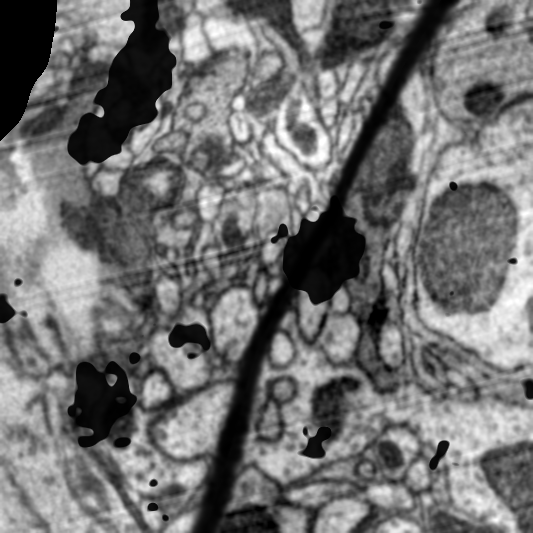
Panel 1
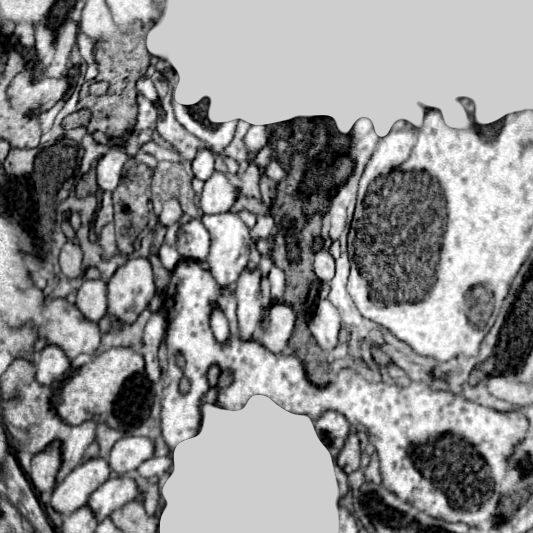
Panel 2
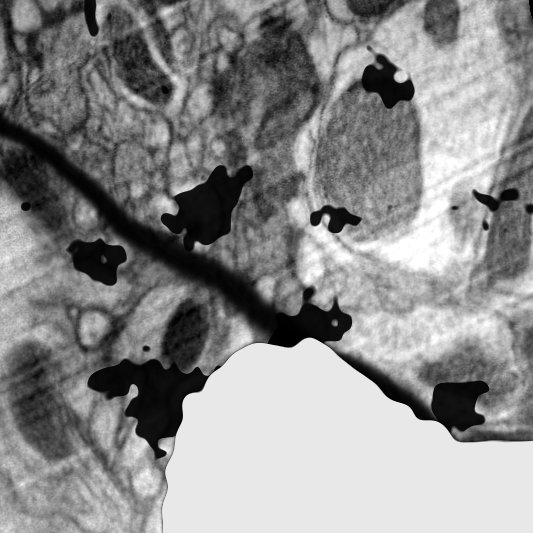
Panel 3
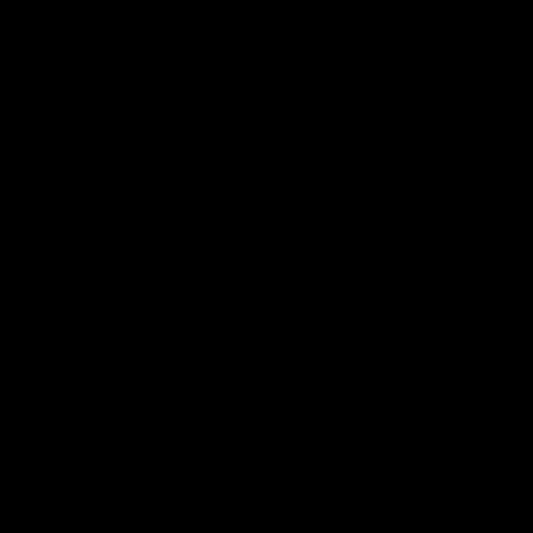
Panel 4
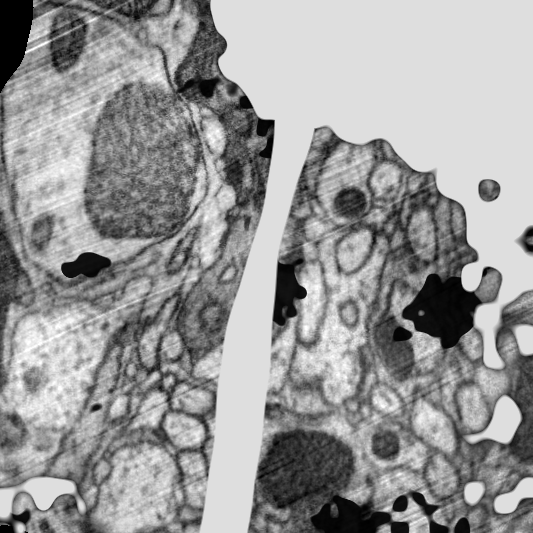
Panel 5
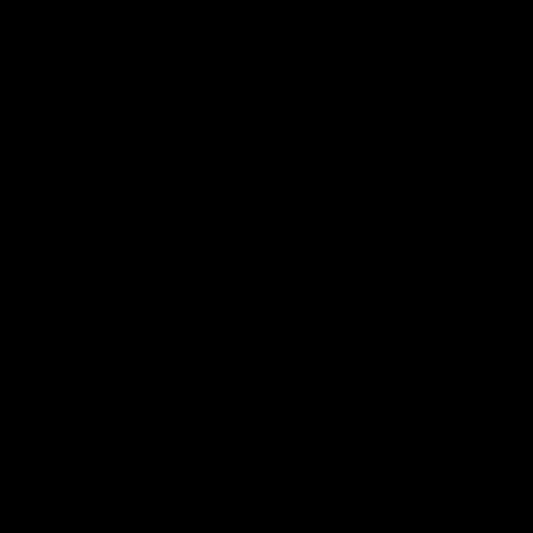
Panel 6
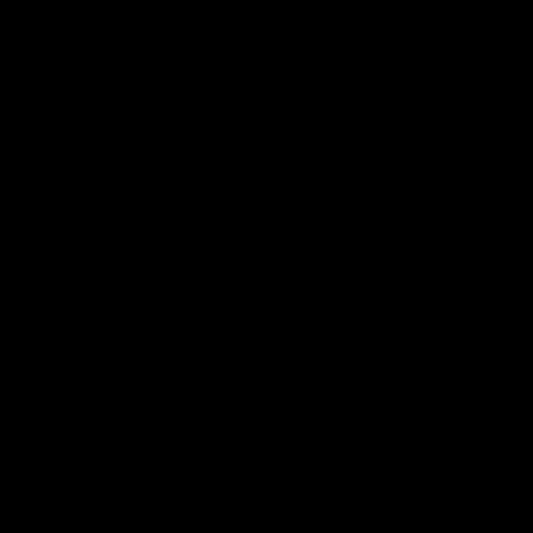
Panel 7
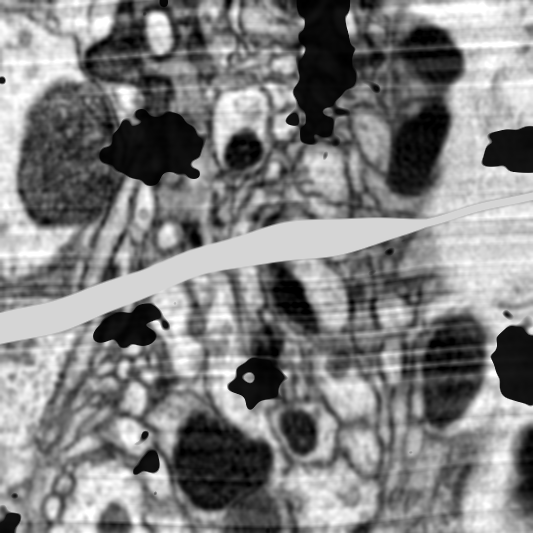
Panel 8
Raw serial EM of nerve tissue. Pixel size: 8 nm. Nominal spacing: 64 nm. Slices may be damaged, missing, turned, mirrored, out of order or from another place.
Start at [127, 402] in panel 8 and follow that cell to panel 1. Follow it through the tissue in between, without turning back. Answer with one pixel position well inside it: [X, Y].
[309, 497]

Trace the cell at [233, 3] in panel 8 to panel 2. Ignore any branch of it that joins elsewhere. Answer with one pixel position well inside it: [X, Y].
[202, 168]

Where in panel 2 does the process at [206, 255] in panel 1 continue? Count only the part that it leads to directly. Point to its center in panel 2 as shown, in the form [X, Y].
[107, 242]

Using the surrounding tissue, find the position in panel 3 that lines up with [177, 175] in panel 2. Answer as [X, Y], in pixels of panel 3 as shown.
[138, 153]

